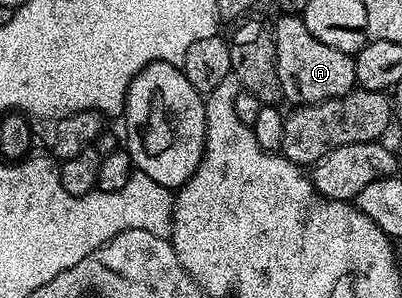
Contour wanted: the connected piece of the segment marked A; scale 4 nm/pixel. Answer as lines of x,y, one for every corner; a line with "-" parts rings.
282,16
278,23
273,23
274,43
276,44
276,68
282,85
282,97
294,104
305,104
307,102
323,102
329,98
339,98
347,94
356,86
356,68
354,58
349,54
340,52
336,48
328,48
328,44
320,44
312,32
303,24
301,17

